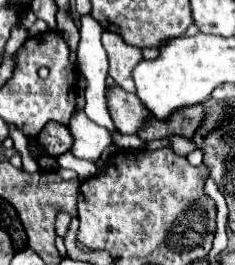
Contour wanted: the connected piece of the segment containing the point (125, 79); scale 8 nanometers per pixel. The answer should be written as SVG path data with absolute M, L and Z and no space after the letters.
M105 31L101 38L103 47L107 51L109 69L108 74L115 79L117 85L121 85L125 91L135 93L135 85L133 85L133 69L137 65L137 61L143 59L141 49L127 45L119 35Z

